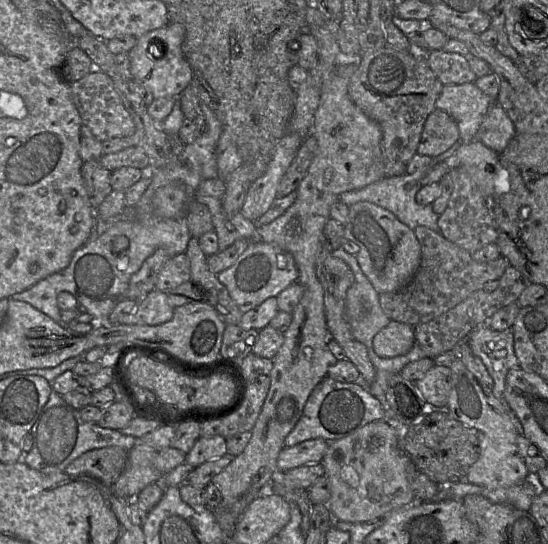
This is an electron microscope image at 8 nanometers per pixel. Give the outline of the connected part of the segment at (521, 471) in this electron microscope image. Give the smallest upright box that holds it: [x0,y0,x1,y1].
[439,358,532,489]

